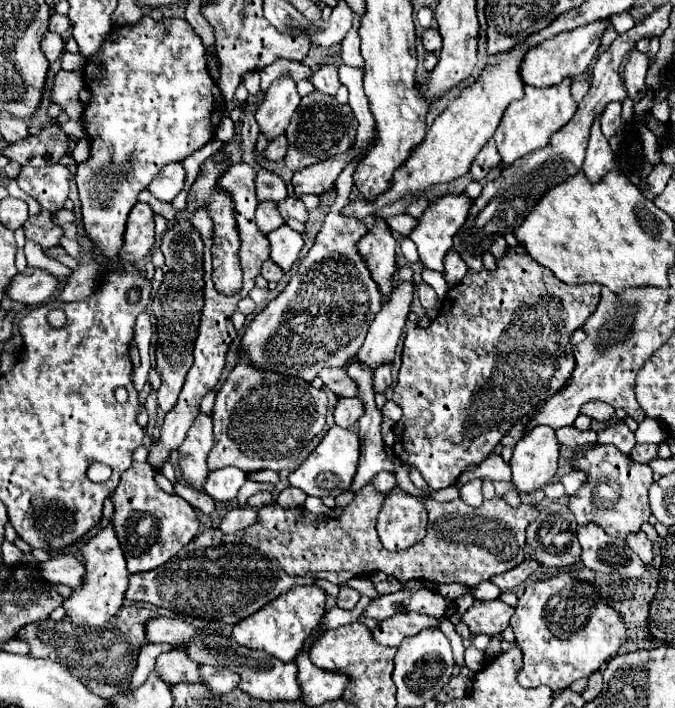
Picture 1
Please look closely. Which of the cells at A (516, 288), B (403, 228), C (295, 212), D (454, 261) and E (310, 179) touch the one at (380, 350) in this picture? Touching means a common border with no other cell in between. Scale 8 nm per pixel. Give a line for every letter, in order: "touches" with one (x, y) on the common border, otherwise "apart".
A: touches (403, 334)
B: apart
C: apart
D: apart
E: apart

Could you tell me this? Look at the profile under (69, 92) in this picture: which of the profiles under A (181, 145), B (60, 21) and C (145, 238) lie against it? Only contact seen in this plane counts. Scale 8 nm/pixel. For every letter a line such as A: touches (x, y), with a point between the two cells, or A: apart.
A: touches (83, 78)
B: apart
C: apart

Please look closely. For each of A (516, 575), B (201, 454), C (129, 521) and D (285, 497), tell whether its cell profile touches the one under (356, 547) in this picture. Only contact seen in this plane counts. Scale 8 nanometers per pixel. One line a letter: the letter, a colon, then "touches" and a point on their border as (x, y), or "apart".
A: touches (507, 570)
B: apart
C: touches (168, 560)
D: touches (288, 507)

